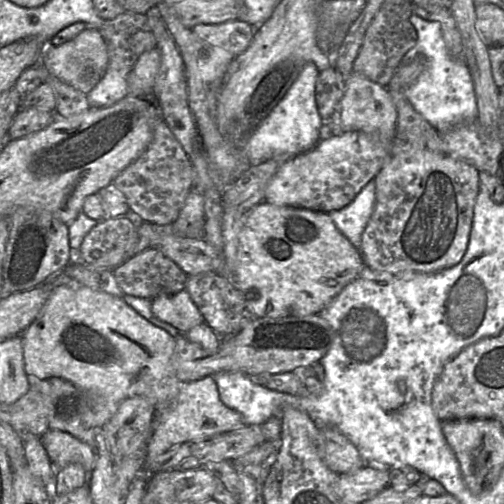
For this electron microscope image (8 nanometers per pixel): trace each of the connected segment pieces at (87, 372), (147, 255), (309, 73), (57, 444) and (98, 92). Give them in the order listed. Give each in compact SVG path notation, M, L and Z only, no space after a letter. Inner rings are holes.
M78 283L57 287L39 316L23 333L25 370L30 378L60 377L87 393L101 394L109 401L112 416L127 398L143 397L151 401L155 415L147 441L147 454L150 458L187 442L246 426L238 412L223 404L212 376L194 381L181 381L175 376L172 366L175 345L175 339L167 331L146 320L122 298Z
M155 247L130 256L124 263L113 270L121 290L139 298L154 299L160 295L175 294L185 289L187 275L170 258Z
M314 63L306 64L285 96L254 131L246 146L250 165L256 166L280 155L294 157L310 151L319 143L324 124L316 103L319 72Z
M49 429L40 436L40 441L52 463L58 469L70 464L79 464L91 472L96 462L95 451L85 442L67 432Z
M107 66L102 78L86 94L86 98L91 108L108 107L124 98L127 90L127 75Z

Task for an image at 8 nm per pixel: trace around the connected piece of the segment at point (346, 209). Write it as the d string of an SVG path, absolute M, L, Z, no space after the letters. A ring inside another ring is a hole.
M373 179L362 188L348 205L327 213L337 229L359 250L362 234L373 213L375 201L376 183Z

